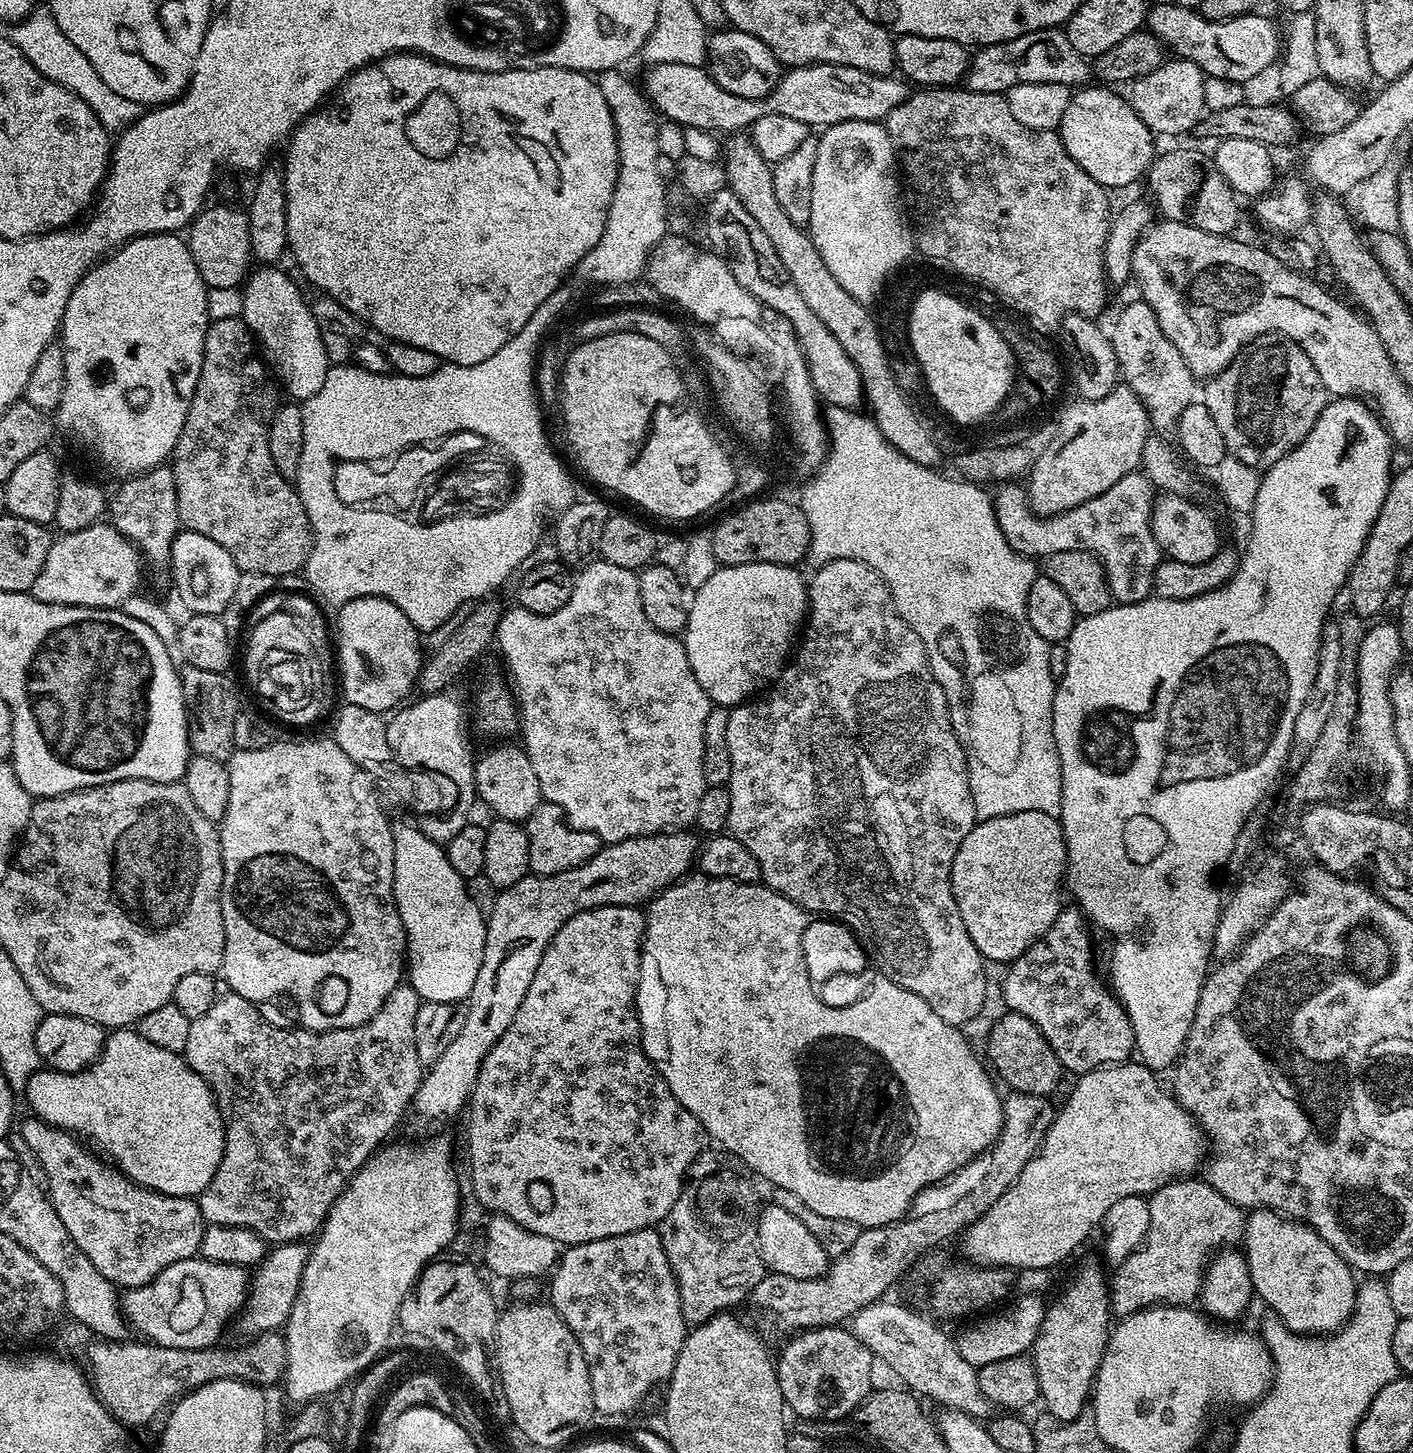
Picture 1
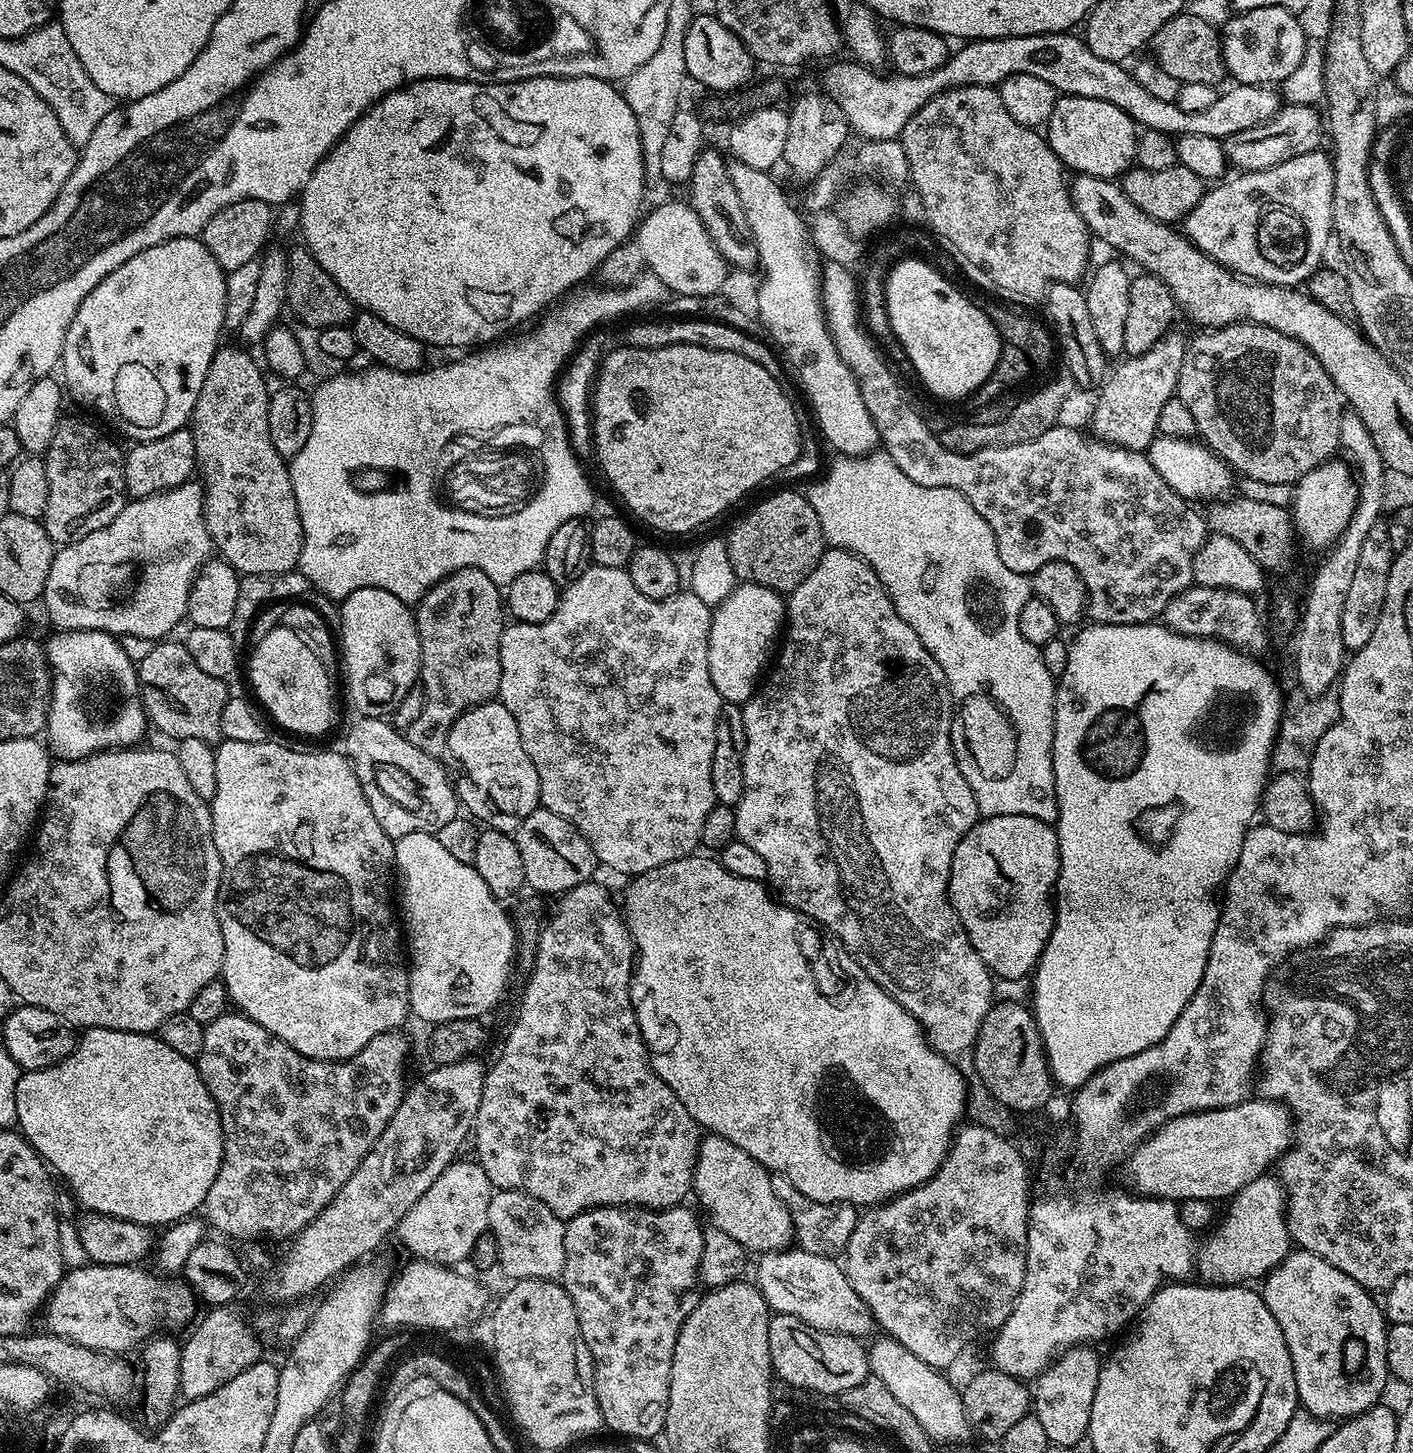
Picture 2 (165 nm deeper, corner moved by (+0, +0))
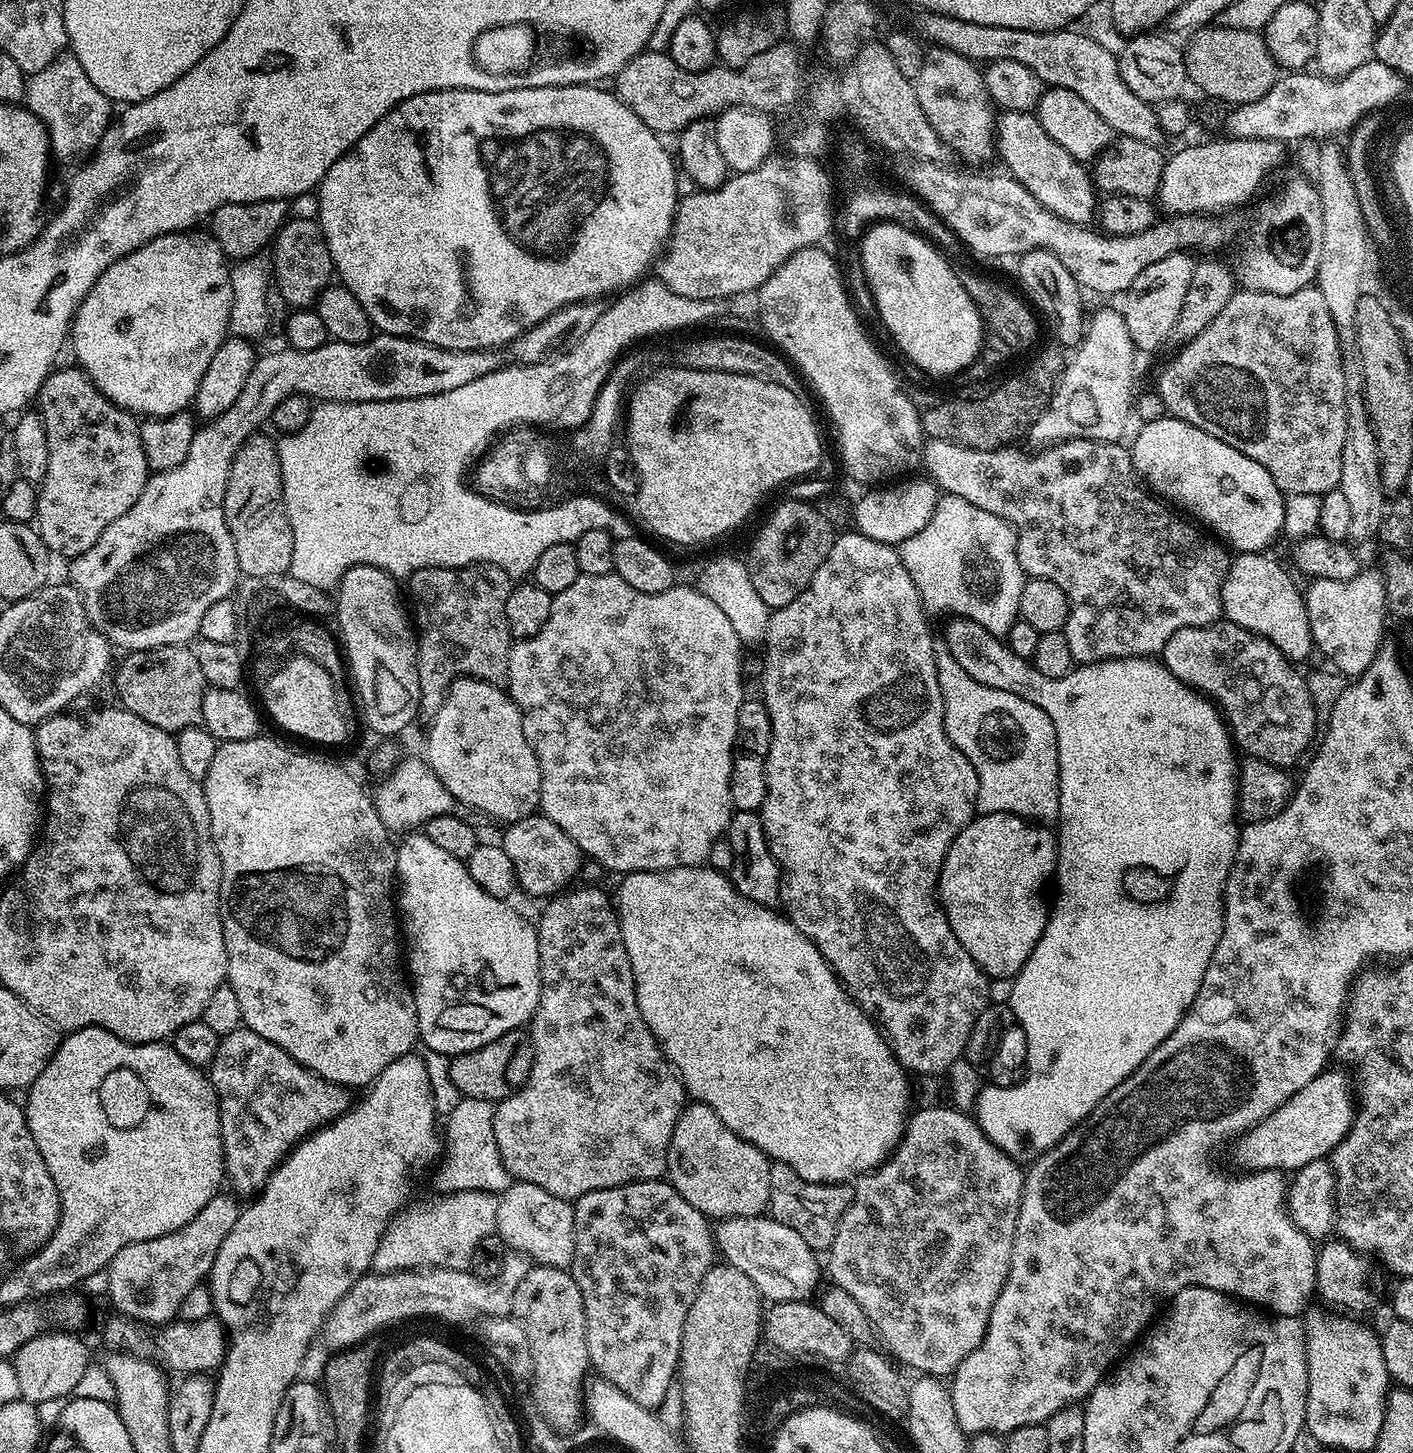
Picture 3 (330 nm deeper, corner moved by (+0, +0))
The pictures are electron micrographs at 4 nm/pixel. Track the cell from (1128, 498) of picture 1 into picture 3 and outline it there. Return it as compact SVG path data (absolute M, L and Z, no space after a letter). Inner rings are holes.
M928 438L924 442L922 468L923 471L929 472L925 473L937 489L949 496L962 498L982 510L990 510L990 514L998 514L998 518L1011 524L1016 529L1018 562L1022 566L1025 577L1046 578L1058 582L1058 586L1062 586L1070 605L1062 631L1066 642L1070 642L1070 654L1077 665L1101 664L1104 660L1121 660L1127 656L1155 657L1157 654L1163 653L1166 642L1170 642L1170 634L1174 634L1186 626L1214 624L1222 616L1222 586L1228 573L1230 556L1227 554L1229 555L1229 553L1211 535L1201 531L1195 523L1189 522L1183 515L1175 516L1171 512L1173 509L1167 503L1161 502L1145 487L1136 467L1132 464L1131 451L1125 445L1123 448L1122 445L1123 443L1110 440L1062 440L1058 444L1044 446L1039 450L1032 450L1036 452L1028 453L1019 452L1016 446L995 448L987 452L966 446L953 446L944 440Z

